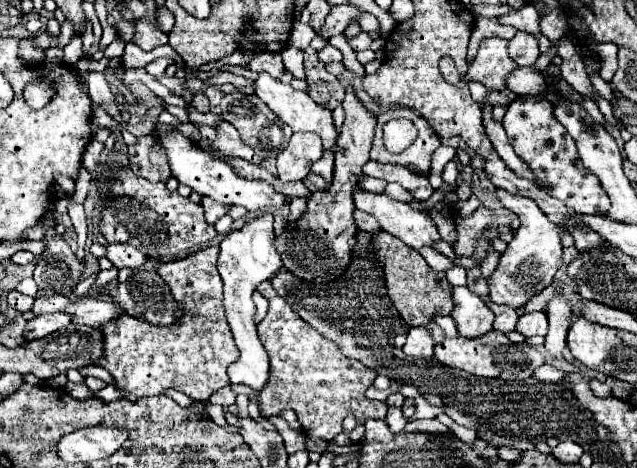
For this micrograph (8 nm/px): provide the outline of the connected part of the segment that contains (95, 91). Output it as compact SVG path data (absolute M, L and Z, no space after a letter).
M85 73L83 79L89 85L89 95L93 99L95 105L103 105L103 103L113 103L113 93L105 81L105 77L101 73Z

